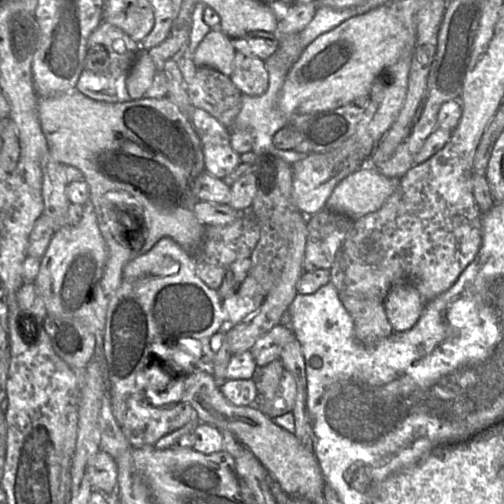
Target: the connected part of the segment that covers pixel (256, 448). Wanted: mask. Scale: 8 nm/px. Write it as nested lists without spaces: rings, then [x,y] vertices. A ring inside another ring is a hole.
[[[200,373],[189,375],[180,401],[190,404],[198,414],[199,420],[235,434],[237,439],[249,449],[261,464],[273,475],[283,491],[294,497],[319,495],[323,497],[325,478],[313,450],[305,447],[294,433],[278,426],[265,415],[257,405],[236,406],[229,402],[220,391],[213,375]]]

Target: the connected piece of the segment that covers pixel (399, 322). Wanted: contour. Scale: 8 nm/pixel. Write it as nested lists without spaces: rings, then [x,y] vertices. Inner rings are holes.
[[[407,281],[393,285],[383,300],[387,319],[396,332],[411,328],[418,320],[424,300]]]

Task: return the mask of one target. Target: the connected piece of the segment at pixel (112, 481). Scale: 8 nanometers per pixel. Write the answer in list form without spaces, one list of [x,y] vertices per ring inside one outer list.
[[[101,450],[94,455],[86,466],[92,491],[111,493],[117,485],[118,467],[115,459]]]

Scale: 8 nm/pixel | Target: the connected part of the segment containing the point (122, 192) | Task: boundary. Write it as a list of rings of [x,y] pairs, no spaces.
[[[73,89],[62,94],[38,96],[38,113],[40,126],[46,138],[52,158],[62,165],[78,168],[82,172],[85,182],[89,185],[90,202],[95,211],[98,226],[108,251],[107,261],[101,280],[102,289],[107,296],[111,296],[120,287],[123,270],[126,264],[133,258],[150,251],[157,242],[164,237],[173,239],[192,256],[195,256],[199,252],[206,226],[198,221],[194,213],[194,207],[198,202],[198,199],[194,195],[194,183],[196,179],[205,172],[203,147],[189,118],[180,111],[168,96],[162,98],[143,97],[128,102],[106,103],[90,99]]]

